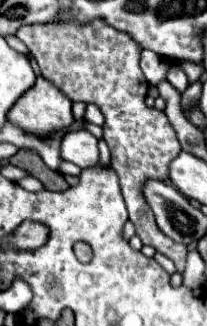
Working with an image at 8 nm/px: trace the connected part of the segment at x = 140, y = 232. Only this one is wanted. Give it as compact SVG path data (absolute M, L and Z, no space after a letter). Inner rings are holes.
M62 17L48 23L48 25L30 25L30 27L20 27L16 37L26 43L30 49L32 57L38 61L42 77L48 79L52 85L56 85L60 91L64 91L70 99L94 103L106 117L104 123L104 139L110 147L112 153L112 167L120 177L120 187L122 195L128 209L128 219L136 227L136 235L142 239L144 245L152 245L156 251L164 253L168 259L176 263L176 271L184 275L186 267L186 245L176 243L168 239L156 225L156 219L152 217L152 211L148 209L148 203L144 201L144 181L156 179L156 181L168 181L168 165L170 161L182 151L174 129L170 127L164 111L156 111L152 107L146 107L146 91L148 91L148 81L140 69L140 55L142 49L128 37L128 33L120 33L118 29L112 29L106 21L90 21L88 25L78 25L78 21L64 21Z

